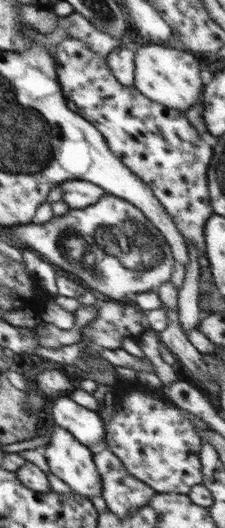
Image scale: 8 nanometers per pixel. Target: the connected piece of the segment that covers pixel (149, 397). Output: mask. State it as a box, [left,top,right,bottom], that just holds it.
[104,378,202,495]

